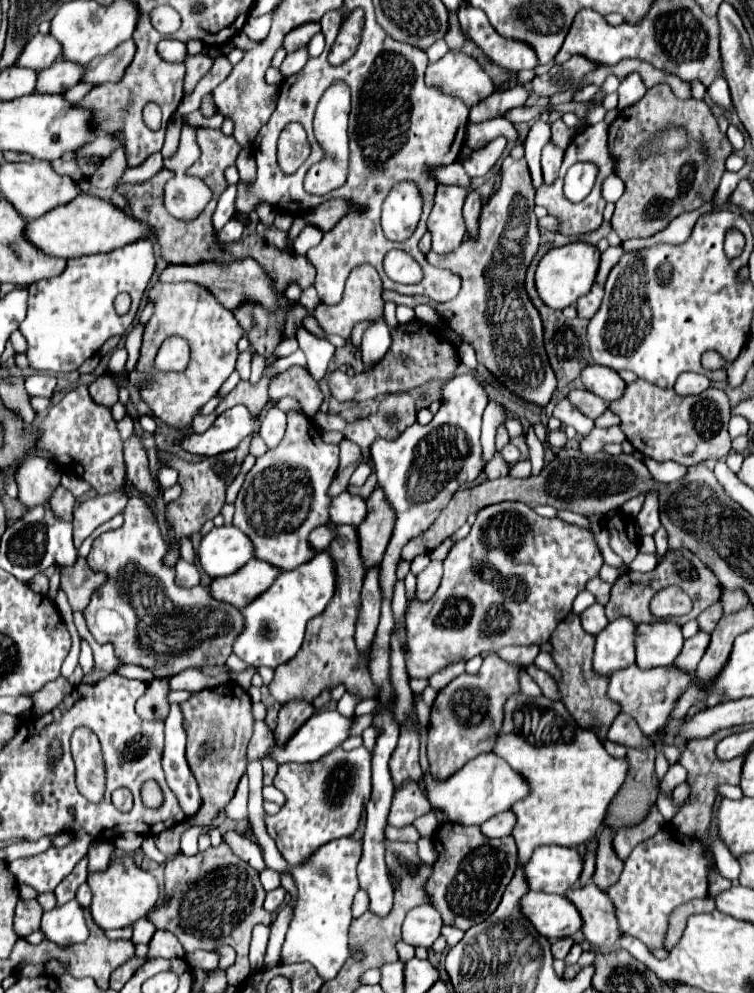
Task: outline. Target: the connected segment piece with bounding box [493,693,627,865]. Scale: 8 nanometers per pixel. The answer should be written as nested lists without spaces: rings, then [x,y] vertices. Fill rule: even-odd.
[[[517,693],[509,697],[509,703],[505,703],[501,737],[497,737],[497,743],[493,745],[493,753],[505,759],[513,767],[513,771],[517,771],[523,779],[527,779],[529,785],[529,795],[511,807],[511,811],[517,817],[517,825],[511,835],[517,843],[521,865],[529,861],[533,849],[539,845],[577,847],[579,843],[593,839],[605,819],[609,801],[615,797],[615,793],[625,781],[627,759],[611,757],[595,733],[577,727],[579,725],[569,715],[565,705],[561,701],[551,701],[545,695],[525,697],[523,693]]]

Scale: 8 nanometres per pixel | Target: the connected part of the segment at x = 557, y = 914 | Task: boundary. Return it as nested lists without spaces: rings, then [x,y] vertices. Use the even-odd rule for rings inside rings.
[[[529,891],[521,897],[521,913],[533,923],[537,933],[547,939],[571,937],[583,925],[581,915],[563,895]]]

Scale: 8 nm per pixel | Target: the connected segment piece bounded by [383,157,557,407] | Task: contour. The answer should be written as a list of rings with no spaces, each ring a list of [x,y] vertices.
[[[505,157],[501,165],[501,187],[481,211],[479,239],[465,239],[449,255],[437,255],[435,251],[427,253],[431,265],[449,269],[461,277],[461,293],[447,303],[435,303],[427,297],[407,297],[395,291],[383,291],[383,299],[407,307],[421,303],[431,305],[461,341],[473,345],[477,361],[499,383],[525,403],[547,407],[557,387],[557,379],[543,347],[541,317],[525,293],[525,271],[539,247],[533,199],[535,187],[527,163]]]

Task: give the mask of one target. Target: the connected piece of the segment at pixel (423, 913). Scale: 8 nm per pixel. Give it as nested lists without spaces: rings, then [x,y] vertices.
[[[429,903],[417,905],[407,913],[403,921],[403,941],[413,947],[429,949],[433,941],[439,937],[441,927],[443,927],[441,915],[433,905]]]

